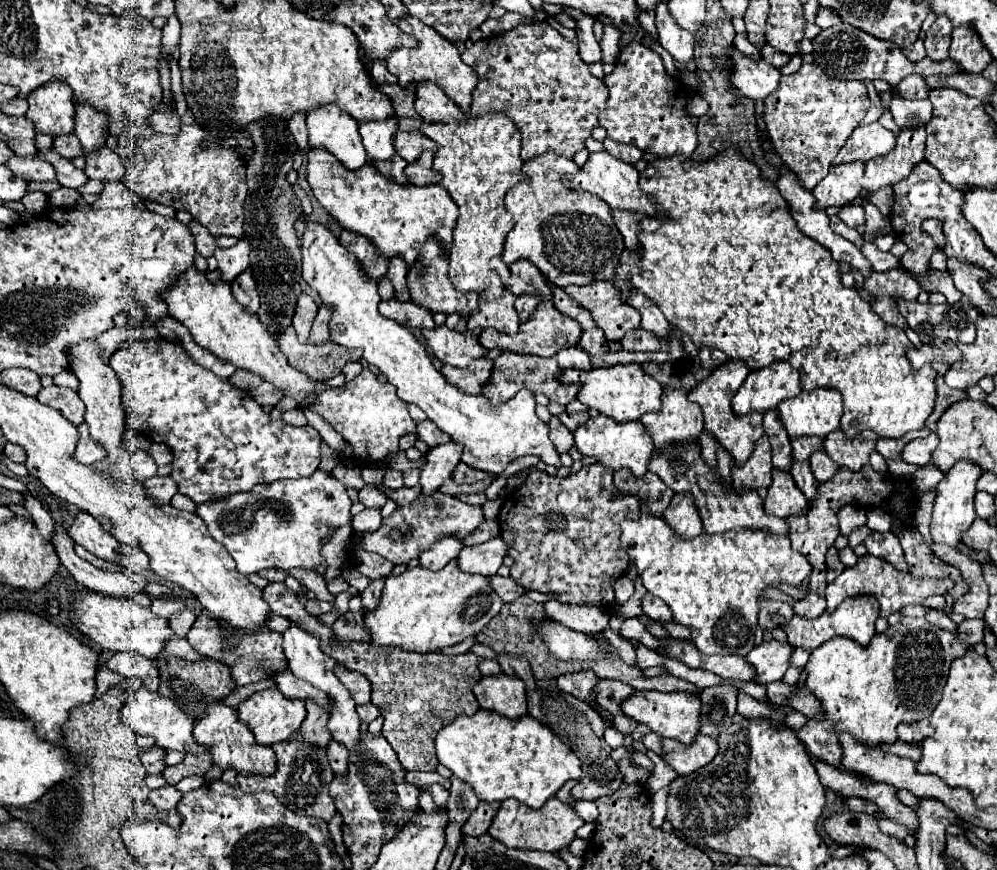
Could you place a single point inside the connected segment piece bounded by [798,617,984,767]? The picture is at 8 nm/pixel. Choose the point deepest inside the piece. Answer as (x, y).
(866, 691)

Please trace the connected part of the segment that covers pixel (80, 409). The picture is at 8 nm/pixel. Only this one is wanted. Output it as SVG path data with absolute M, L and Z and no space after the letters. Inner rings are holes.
M50 385L50 387L40 389L40 393L36 397L38 397L38 401L48 403L48 407L54 407L56 411L60 411L74 425L84 423L86 407L84 407L84 403L82 403L82 399L78 397L76 391L66 389L66 387Z

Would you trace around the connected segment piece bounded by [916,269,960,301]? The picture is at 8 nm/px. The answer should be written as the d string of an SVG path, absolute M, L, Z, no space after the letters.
M932 269L930 275L918 275L916 279L918 279L922 291L928 291L928 293L938 291L948 301L950 299L960 299L960 291L954 287L954 283L952 283L952 279L950 279L950 275L946 271L934 271Z

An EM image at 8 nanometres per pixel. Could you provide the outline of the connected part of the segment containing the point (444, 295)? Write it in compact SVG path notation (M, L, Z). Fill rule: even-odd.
M430 237L420 251L420 259L418 259L418 269L410 267L408 271L408 287L410 287L410 295L412 301L434 311L440 313L460 313L460 315L472 315L478 309L478 295L462 295L462 291L454 289L448 277L448 251L442 247L442 243L438 243L438 239Z

